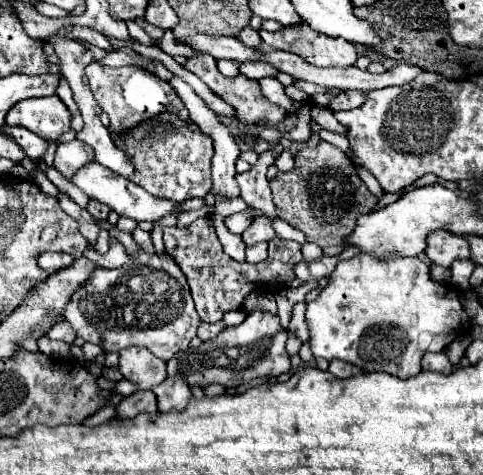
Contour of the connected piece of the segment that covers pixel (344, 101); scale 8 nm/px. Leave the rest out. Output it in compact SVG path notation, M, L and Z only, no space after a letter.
M347 90L341 92L337 96L331 98L331 104L327 106L331 112L341 112L341 110L353 110L359 108L359 104L363 104L363 100L367 100L367 94L361 90Z

